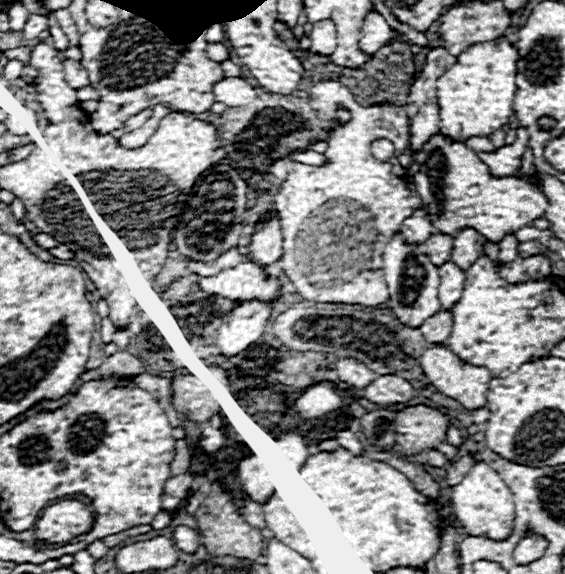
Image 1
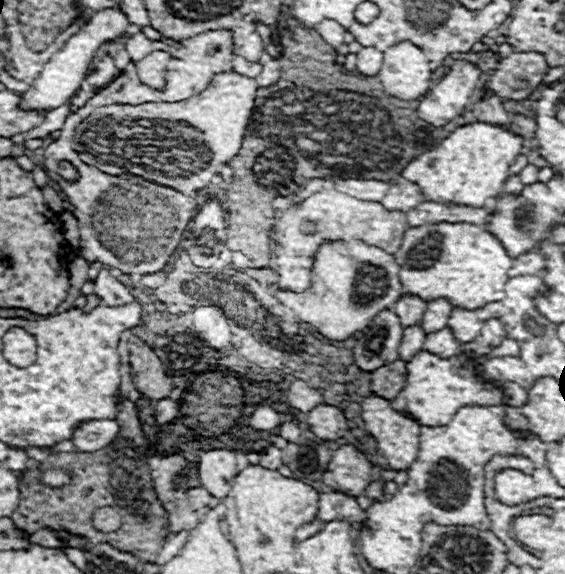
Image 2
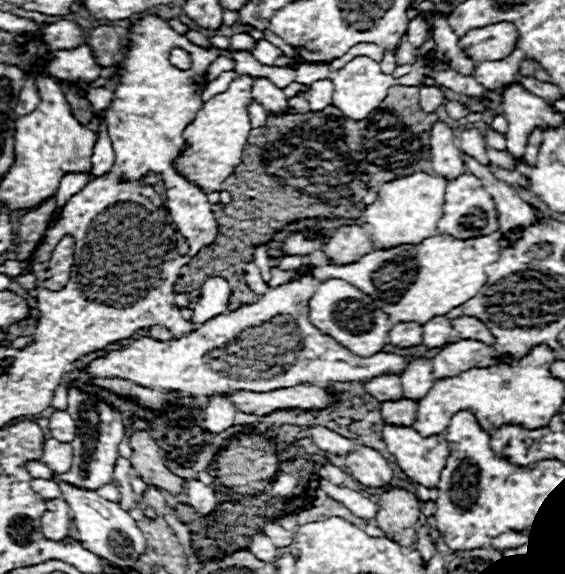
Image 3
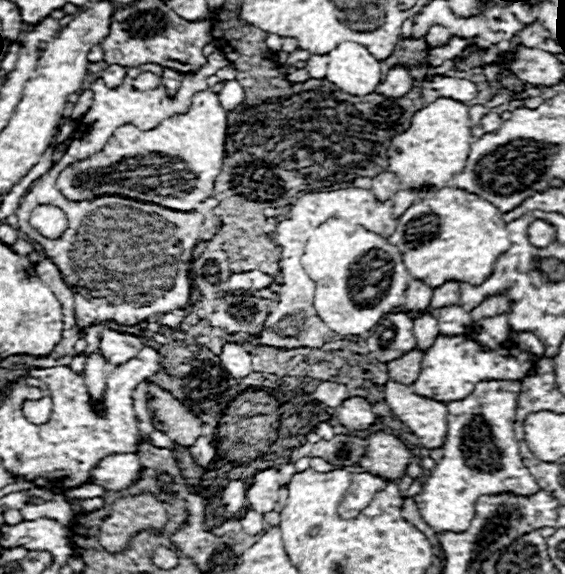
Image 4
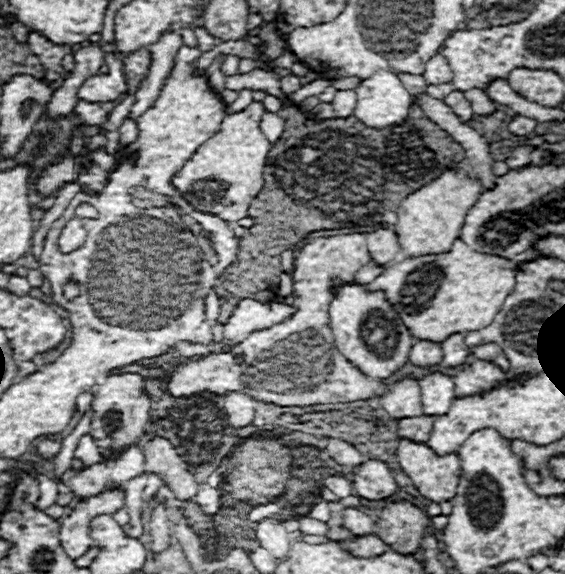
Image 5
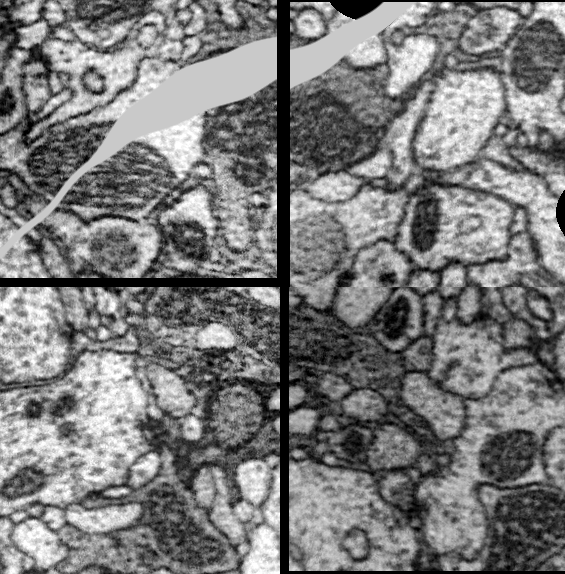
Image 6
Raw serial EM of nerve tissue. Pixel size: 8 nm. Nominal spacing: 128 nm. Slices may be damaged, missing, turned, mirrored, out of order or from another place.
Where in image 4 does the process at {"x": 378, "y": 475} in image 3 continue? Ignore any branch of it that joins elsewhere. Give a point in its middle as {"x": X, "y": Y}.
{"x": 355, "y": 413}

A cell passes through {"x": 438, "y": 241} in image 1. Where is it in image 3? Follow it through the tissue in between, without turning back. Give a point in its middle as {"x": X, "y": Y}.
{"x": 406, "y": 335}

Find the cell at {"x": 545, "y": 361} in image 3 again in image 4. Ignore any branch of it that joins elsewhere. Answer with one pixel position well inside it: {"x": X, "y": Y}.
{"x": 455, "y": 364}

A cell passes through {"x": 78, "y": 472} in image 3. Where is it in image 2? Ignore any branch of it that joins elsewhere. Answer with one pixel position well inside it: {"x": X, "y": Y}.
{"x": 113, "y": 294}

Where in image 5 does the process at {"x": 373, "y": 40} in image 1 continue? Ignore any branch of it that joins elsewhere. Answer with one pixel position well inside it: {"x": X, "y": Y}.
{"x": 381, "y": 102}

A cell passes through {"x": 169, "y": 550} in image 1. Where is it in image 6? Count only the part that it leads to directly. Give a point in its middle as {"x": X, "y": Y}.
{"x": 100, "y": 520}

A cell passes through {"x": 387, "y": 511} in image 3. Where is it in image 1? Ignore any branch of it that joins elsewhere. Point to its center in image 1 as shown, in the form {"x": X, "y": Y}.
{"x": 420, "y": 429}

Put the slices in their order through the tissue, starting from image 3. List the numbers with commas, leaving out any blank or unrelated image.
3, 5, 4, 2, 6, 1

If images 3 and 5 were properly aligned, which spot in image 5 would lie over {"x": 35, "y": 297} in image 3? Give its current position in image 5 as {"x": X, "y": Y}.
{"x": 51, "y": 313}

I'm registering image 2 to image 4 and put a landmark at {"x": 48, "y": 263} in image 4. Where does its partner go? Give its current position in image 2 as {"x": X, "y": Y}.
{"x": 62, "y": 213}

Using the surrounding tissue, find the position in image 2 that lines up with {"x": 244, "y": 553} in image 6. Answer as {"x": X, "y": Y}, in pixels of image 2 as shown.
{"x": 191, "y": 528}

